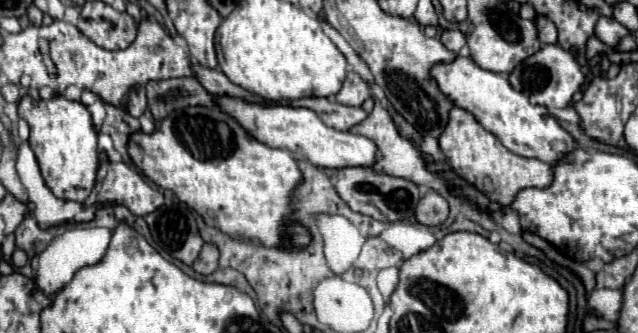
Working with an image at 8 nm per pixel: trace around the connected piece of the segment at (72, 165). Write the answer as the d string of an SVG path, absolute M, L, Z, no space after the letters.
M26 94L18 104L18 114L30 126L28 142L36 154L46 186L60 200L84 202L94 188L94 178L98 170L96 130L88 108L82 102L66 100L64 96L54 96L50 100L34 100L30 98L30 94Z

